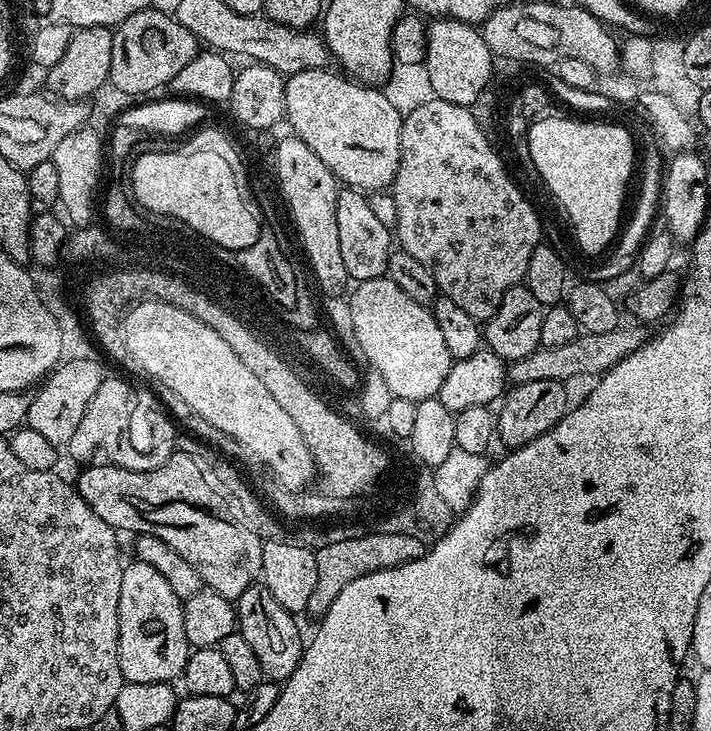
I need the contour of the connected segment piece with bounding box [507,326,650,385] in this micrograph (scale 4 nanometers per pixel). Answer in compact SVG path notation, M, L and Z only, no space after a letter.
M621 326L610 330L610 334L581 334L574 342L566 342L566 346L550 346L549 348L535 348L526 358L511 361L507 365L508 378L513 385L552 379L566 381L574 374L594 374L601 377L605 372L610 371L622 358L634 354L643 346L644 341L649 339L650 332L647 327L627 328Z

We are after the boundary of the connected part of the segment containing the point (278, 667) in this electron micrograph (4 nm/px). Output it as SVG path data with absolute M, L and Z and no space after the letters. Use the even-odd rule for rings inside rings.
M262 582L250 585L248 589L234 601L238 630L246 642L254 649L258 662L262 665L265 677L272 682L283 682L294 674L304 657L306 647L305 637L300 637L300 628L296 625L297 617L288 612L278 601L274 594Z

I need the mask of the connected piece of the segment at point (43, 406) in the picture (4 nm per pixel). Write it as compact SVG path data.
M99 359L90 361L67 360L56 365L48 373L46 379L35 389L28 407L27 427L38 430L38 434L50 438L57 446L66 446L70 438L74 438L74 430L78 430L78 422L82 422L82 414L86 414L86 406L94 394L98 394L98 386L106 378L106 371L99 364Z

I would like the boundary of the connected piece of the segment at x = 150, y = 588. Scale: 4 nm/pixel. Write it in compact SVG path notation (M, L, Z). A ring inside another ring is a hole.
M133 559L124 564L122 594L118 598L120 627L120 665L125 681L130 684L150 682L166 684L183 677L190 655L184 625L184 604L174 594L174 586L154 566Z

